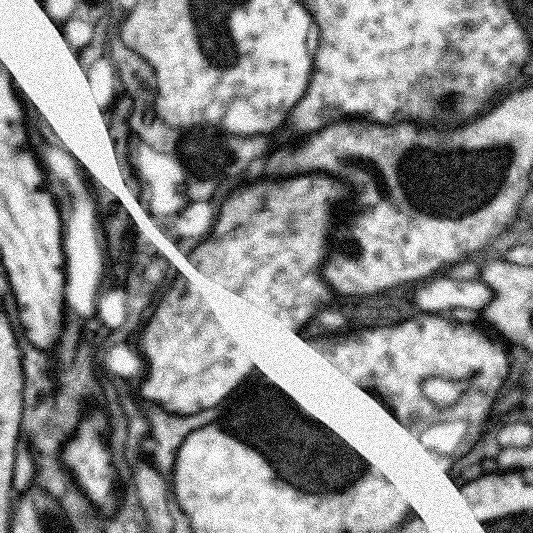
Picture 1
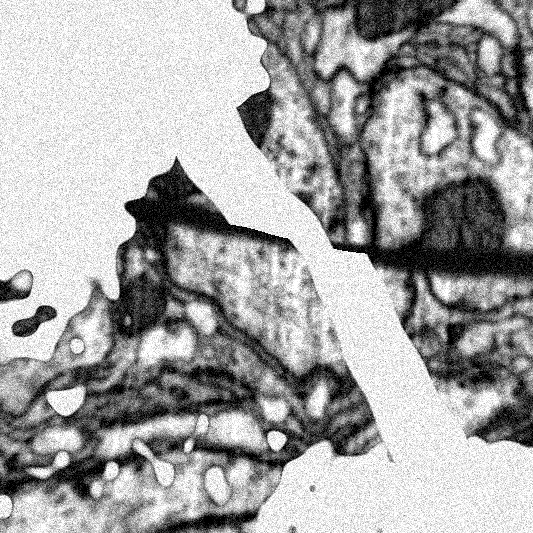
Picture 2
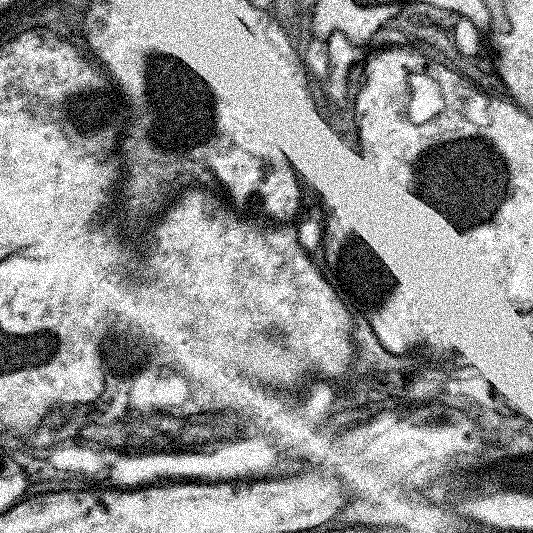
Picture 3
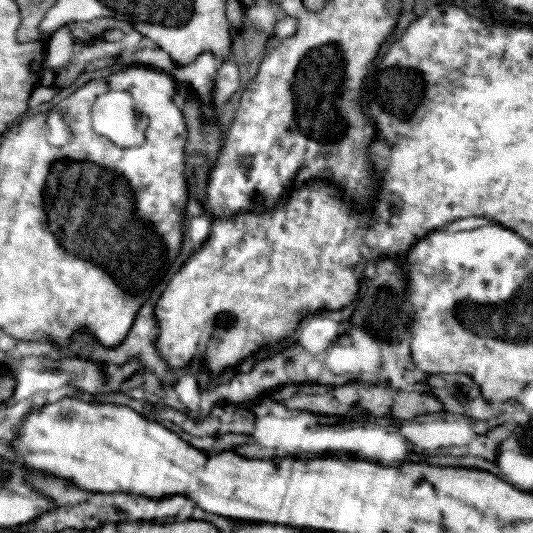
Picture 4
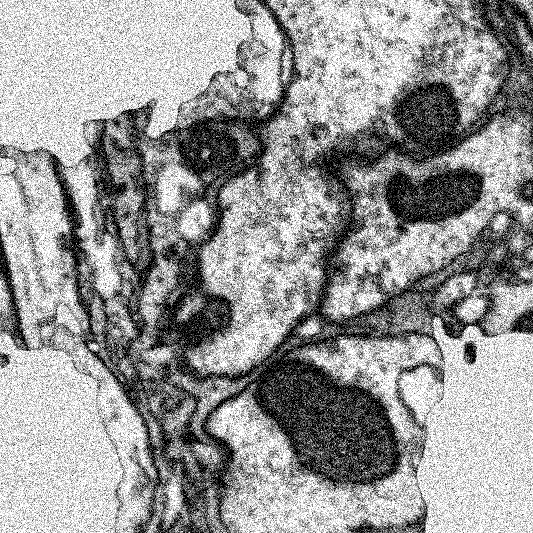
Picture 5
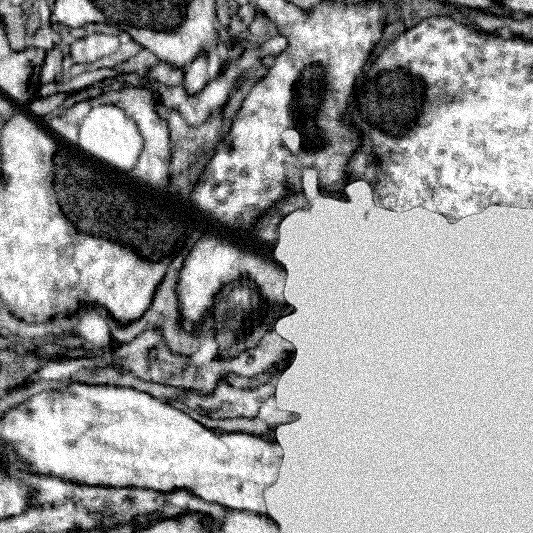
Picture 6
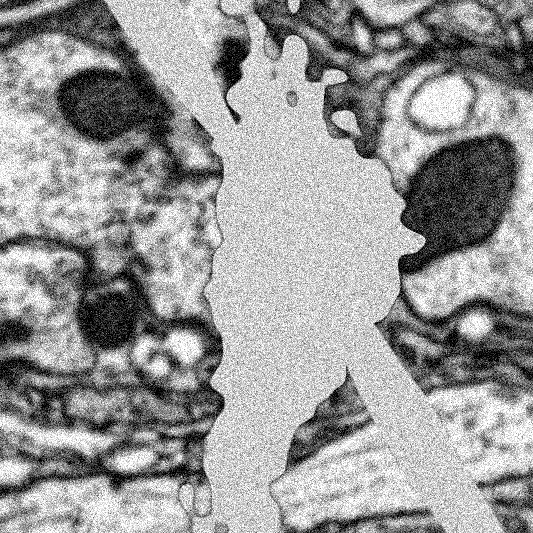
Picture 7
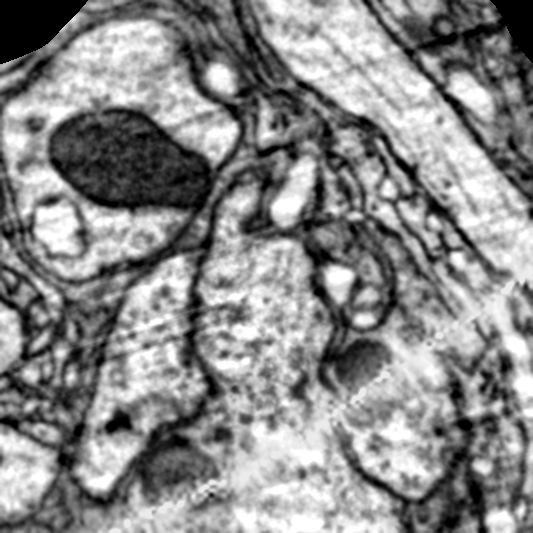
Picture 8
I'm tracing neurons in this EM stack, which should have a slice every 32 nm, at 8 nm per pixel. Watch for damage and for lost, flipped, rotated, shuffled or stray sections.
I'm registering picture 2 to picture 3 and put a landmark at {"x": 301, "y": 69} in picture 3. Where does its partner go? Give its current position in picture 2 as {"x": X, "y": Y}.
{"x": 308, "y": 104}

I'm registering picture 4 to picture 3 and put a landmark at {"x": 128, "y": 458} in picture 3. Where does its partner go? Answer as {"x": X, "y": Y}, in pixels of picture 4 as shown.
{"x": 390, "y": 432}

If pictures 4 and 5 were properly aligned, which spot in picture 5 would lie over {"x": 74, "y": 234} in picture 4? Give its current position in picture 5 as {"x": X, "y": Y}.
{"x": 319, "y": 454}

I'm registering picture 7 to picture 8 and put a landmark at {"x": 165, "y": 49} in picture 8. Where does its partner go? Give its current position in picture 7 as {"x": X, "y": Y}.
{"x": 528, "y": 292}

